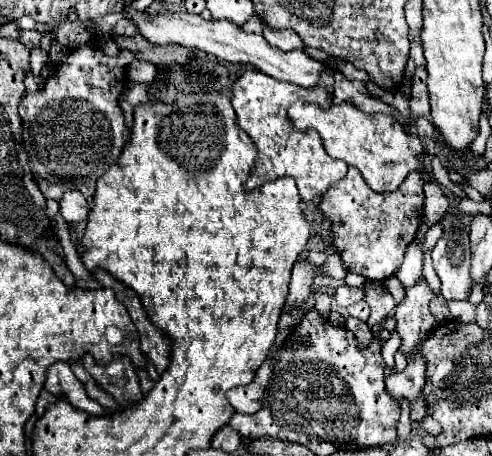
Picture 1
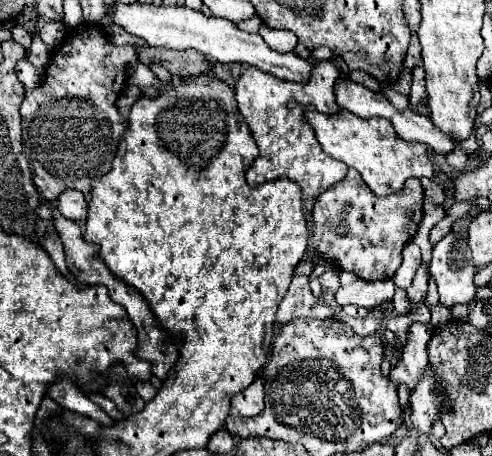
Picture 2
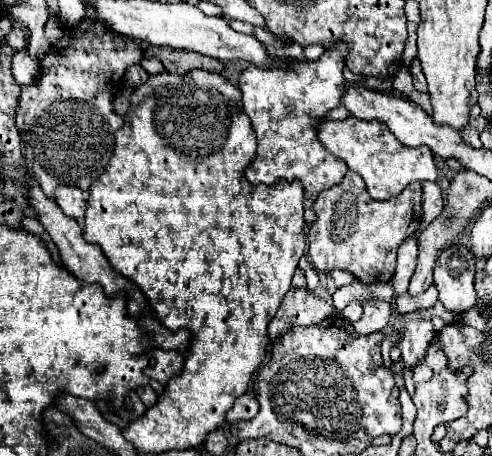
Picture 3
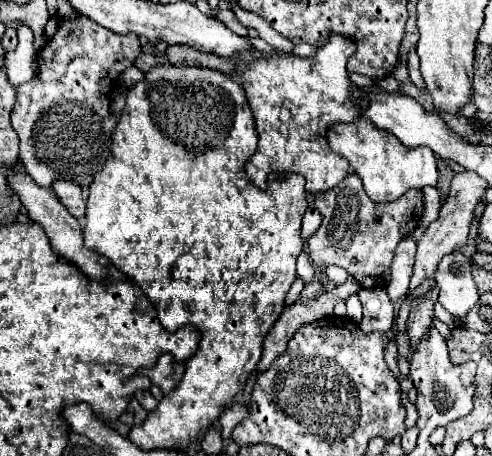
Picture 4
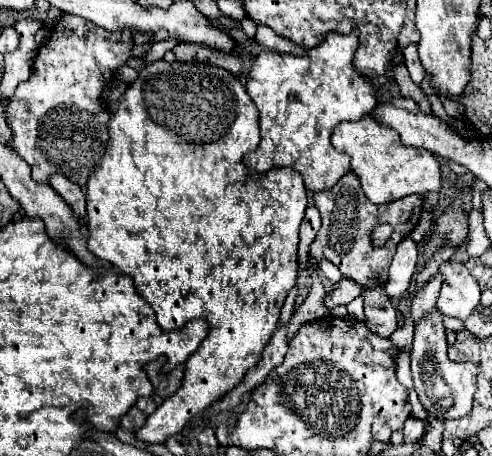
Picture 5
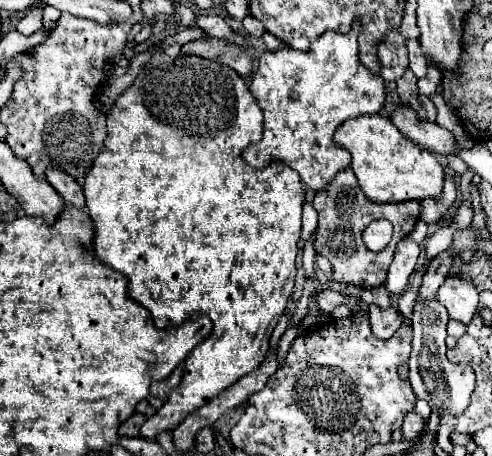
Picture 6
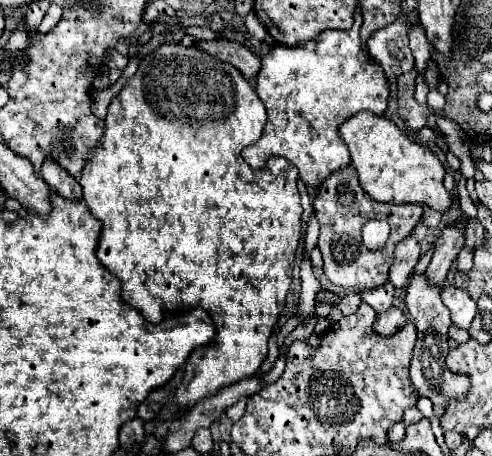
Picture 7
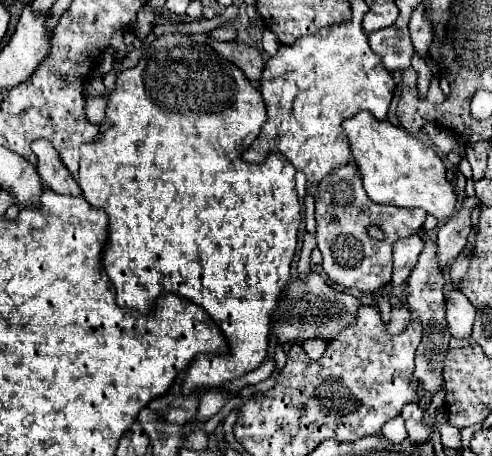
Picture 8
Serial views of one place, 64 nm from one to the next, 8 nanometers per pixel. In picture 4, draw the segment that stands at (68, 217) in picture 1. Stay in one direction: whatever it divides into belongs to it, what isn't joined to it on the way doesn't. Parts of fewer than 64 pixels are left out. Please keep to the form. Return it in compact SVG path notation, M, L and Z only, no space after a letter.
M56 180L52 184L52 190L56 192L56 196L60 198L60 202L68 208L68 212L72 216L76 216L76 218L82 218L84 216L86 202L82 198L82 190L76 184L72 184L68 180Z

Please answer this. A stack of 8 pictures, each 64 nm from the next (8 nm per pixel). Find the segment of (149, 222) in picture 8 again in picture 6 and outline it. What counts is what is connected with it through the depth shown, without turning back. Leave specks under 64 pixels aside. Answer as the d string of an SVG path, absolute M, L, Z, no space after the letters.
M156 52L140 70L140 74L136 76L134 84L130 88L126 88L116 102L112 104L110 112L108 112L108 136L104 140L106 148L104 152L94 160L92 168L86 172L84 178L84 196L86 196L86 208L90 218L94 220L96 226L96 236L94 236L94 254L98 260L102 260L104 264L112 266L116 272L124 274L128 278L128 296L138 302L140 306L144 306L156 328L166 328L166 326L176 326L180 324L186 316L190 316L192 312L204 312L210 316L214 330L212 334L197 346L190 356L184 362L184 376L180 386L168 396L166 404L154 414L150 416L140 434L142 438L156 438L158 432L162 430L172 430L176 424L180 424L180 420L184 420L186 414L194 412L196 408L200 408L200 404L212 400L214 396L218 396L224 388L232 386L238 378L242 378L244 374L256 370L268 352L268 340L270 334L274 330L274 326L278 324L278 318L282 316L284 308L286 308L286 300L292 294L294 288L294 276L296 276L296 252L298 252L298 244L300 240L300 216L302 216L302 202L304 202L304 188L300 184L300 176L296 170L288 168L282 162L272 162L268 168L264 170L254 170L250 168L244 160L242 160L242 150L248 144L260 142L262 140L262 110L258 106L258 100L252 96L248 84L244 82L244 78L238 76L236 70L228 68L228 66L220 66L212 60L200 58L200 56L190 56L190 54L178 54L176 58L170 58L166 52Z

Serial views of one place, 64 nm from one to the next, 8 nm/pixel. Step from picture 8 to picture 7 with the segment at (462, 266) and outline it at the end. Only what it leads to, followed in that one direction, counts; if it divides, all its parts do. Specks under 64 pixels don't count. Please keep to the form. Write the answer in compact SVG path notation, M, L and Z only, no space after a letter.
M463 248L457 257L458 271L467 273L473 266L473 251Z

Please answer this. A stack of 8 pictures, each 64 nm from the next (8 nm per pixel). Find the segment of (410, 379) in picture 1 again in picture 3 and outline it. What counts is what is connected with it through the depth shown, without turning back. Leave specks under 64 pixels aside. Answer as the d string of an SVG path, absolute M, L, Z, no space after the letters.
M430 320L408 322L404 326L404 338L400 342L402 362L392 364L392 372L396 376L402 376L404 366L416 364L416 360L420 360L420 356L424 356L424 348L428 346L428 340L432 340L432 336L436 336L436 330L434 330Z

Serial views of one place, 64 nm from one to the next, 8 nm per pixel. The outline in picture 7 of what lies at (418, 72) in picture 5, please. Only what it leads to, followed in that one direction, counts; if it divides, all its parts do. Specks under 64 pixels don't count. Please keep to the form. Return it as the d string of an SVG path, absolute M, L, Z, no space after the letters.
M416 20L408 32L410 36L410 48L414 52L414 58L416 58L416 70L418 72L424 72L426 70L426 64L430 60L430 42L426 38L426 30L422 28L422 24Z

